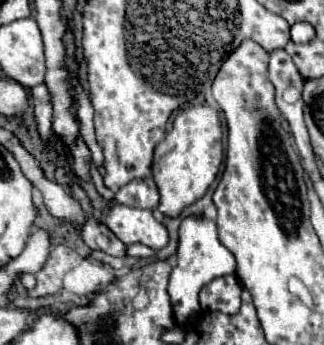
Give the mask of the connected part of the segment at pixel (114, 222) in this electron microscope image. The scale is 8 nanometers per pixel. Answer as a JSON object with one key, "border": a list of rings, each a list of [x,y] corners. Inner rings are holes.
{"border":[[[114,204],[104,212],[102,224],[108,226],[124,244],[140,242],[152,250],[160,250],[168,244],[168,232],[152,216],[152,210]]]}

